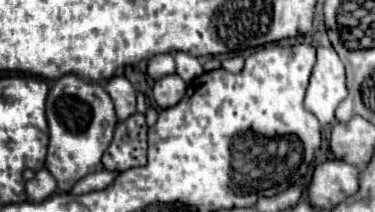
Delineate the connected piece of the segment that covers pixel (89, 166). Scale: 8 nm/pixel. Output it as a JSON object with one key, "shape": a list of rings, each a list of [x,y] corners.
{"shape":[[[74,74],[56,80],[46,100],[46,118],[50,128],[46,168],[56,178],[60,190],[70,192],[86,174],[104,170],[102,154],[112,142],[118,118],[110,96],[100,84],[88,82]]]}

